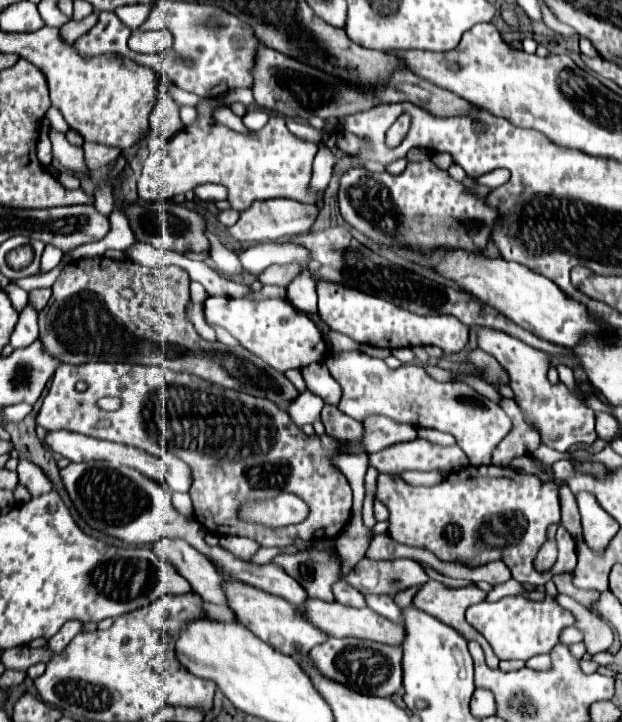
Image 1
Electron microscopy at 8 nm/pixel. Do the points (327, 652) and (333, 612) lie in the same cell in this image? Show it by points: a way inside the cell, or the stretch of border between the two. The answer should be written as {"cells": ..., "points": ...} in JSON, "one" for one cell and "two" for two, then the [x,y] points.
{"cells":"two","points":[[329,637],[353,637],[354,639],[363,639],[373,641],[376,643],[383,643],[384,645],[389,645],[392,647],[401,648]]}

